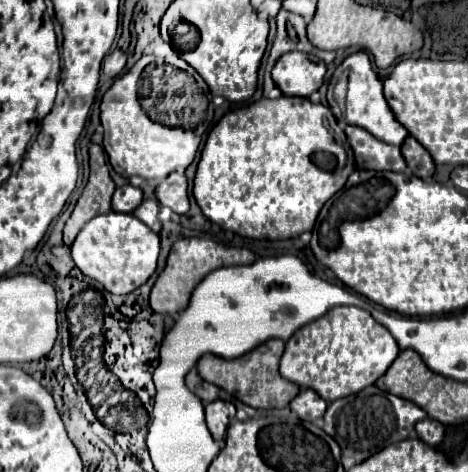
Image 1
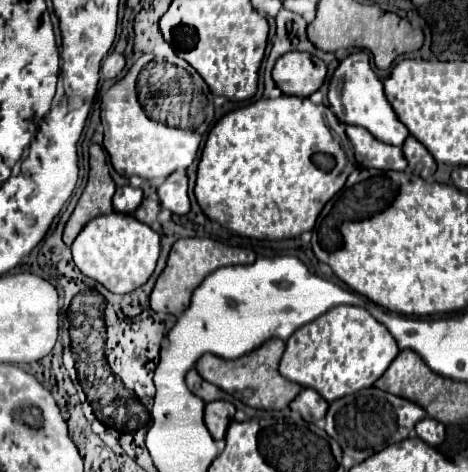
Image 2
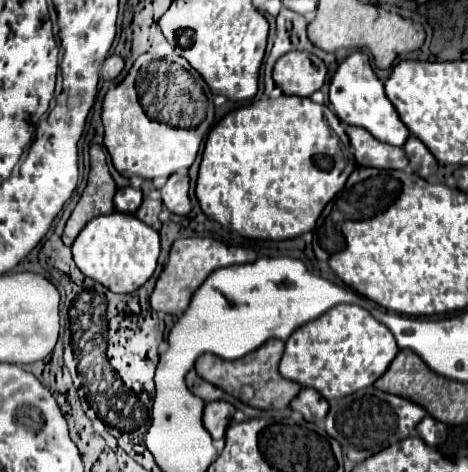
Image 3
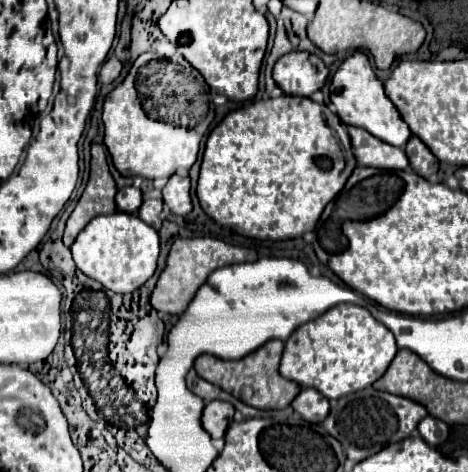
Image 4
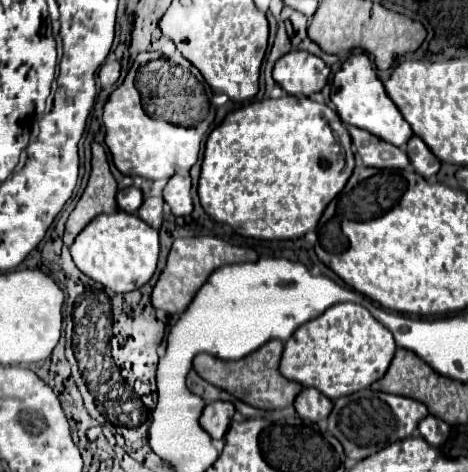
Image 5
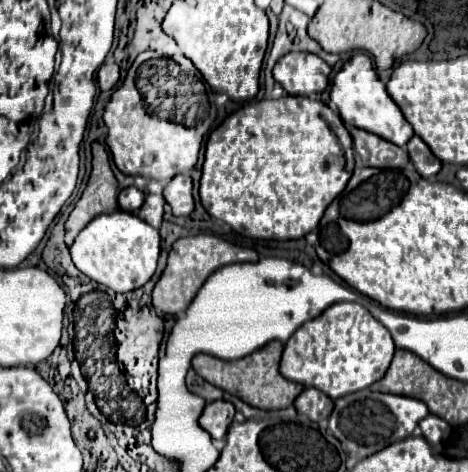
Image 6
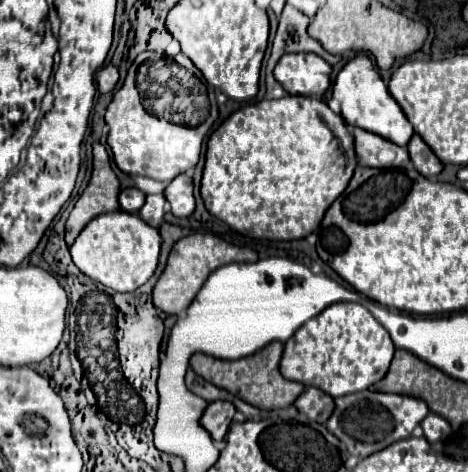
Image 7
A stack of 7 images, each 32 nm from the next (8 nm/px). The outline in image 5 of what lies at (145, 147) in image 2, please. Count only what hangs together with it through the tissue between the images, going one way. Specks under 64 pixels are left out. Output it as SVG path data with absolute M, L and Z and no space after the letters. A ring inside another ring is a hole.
M130 70L124 82L108 96L102 120L106 126L104 142L112 154L112 160L116 160L116 168L124 176L142 176L150 180L158 178L168 180L168 176L174 174L189 174L198 160L202 136L214 122L212 116L208 116L208 120L202 120L200 124L186 128L186 126L174 126L166 120L150 118L140 104L140 94L136 90L136 70Z

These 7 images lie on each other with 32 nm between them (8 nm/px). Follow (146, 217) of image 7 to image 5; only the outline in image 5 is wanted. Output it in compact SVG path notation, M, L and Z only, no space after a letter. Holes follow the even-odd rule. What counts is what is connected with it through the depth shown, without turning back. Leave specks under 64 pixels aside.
M146 198L144 204L138 210L138 216L146 224L150 224L152 228L160 230L160 224L162 224L162 206L164 206L162 198Z

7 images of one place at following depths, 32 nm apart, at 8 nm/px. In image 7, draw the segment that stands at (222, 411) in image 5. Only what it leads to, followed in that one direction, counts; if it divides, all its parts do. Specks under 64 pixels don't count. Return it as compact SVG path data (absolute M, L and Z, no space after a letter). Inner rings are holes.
M216 400L206 406L204 416L200 418L200 424L210 432L214 440L224 440L234 414L236 414L236 408L230 402Z

